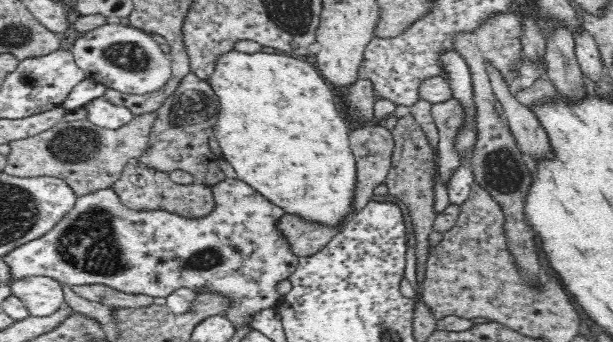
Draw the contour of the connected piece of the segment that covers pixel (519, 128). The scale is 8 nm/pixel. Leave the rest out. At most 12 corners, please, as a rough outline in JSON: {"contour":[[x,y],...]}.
{"contour":[[493,64],[484,65],[520,150],[554,156],[547,133]]}

